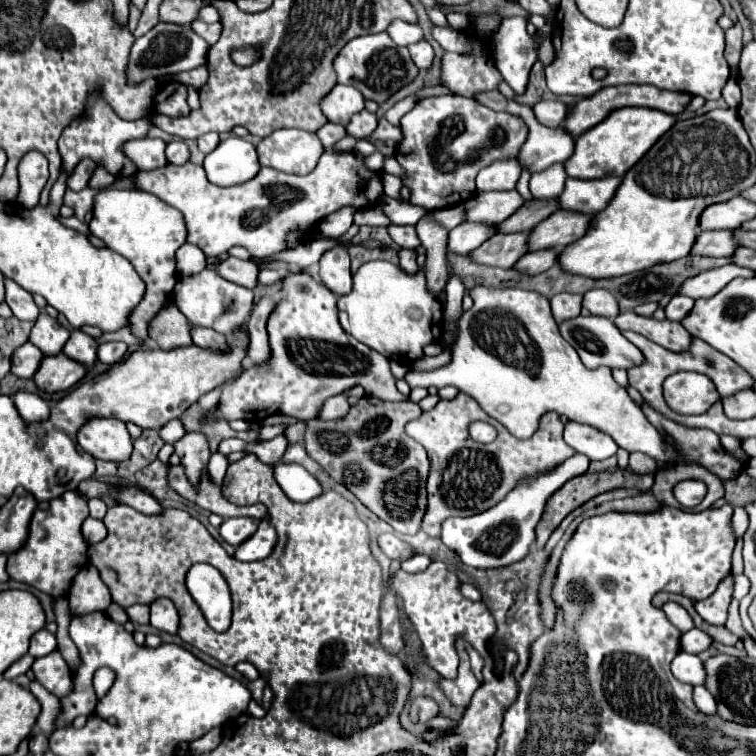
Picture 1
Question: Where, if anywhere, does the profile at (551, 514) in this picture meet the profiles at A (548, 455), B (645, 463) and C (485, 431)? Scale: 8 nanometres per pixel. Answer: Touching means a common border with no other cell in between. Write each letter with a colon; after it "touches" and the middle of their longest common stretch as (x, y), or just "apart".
A: apart
B: touches (639, 472)
C: apart

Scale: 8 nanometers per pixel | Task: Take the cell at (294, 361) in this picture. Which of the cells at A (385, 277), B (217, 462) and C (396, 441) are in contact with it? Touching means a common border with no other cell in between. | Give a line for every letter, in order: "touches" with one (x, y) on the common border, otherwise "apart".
A: touches (368, 346)
B: apart
C: touches (385, 400)

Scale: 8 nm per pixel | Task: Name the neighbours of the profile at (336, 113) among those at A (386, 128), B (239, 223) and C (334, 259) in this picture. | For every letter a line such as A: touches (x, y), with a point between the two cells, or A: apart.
A: apart
B: touches (336, 122)
C: apart

